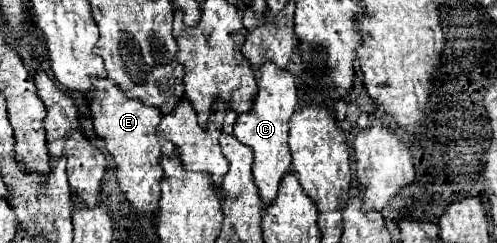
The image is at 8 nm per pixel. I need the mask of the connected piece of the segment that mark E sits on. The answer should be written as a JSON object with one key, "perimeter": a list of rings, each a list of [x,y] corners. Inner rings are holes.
{"perimeter":[[[91,77],[91,83],[95,89],[91,91],[89,107],[95,133],[109,141],[105,147],[115,159],[115,175],[119,179],[119,187],[125,191],[127,201],[133,203],[139,213],[153,215],[159,203],[159,181],[163,177],[159,157],[175,153],[175,145],[165,141],[163,135],[159,135],[157,131],[161,111],[157,107],[139,103],[139,99],[125,97],[123,91],[119,91],[119,87],[115,87],[109,77]]]}

